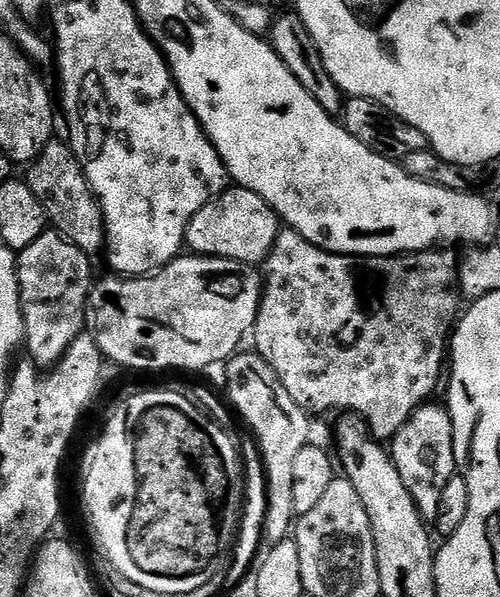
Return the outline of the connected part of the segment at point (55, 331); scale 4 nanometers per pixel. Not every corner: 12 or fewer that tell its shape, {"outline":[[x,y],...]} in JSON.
{"outline":[[55,230],[18,253],[23,347],[85,335],[93,257]]}

